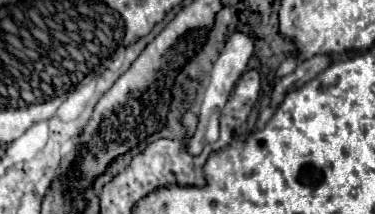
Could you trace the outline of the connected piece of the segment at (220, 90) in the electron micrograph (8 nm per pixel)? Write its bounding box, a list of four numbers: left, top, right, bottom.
[187,33,253,157]

